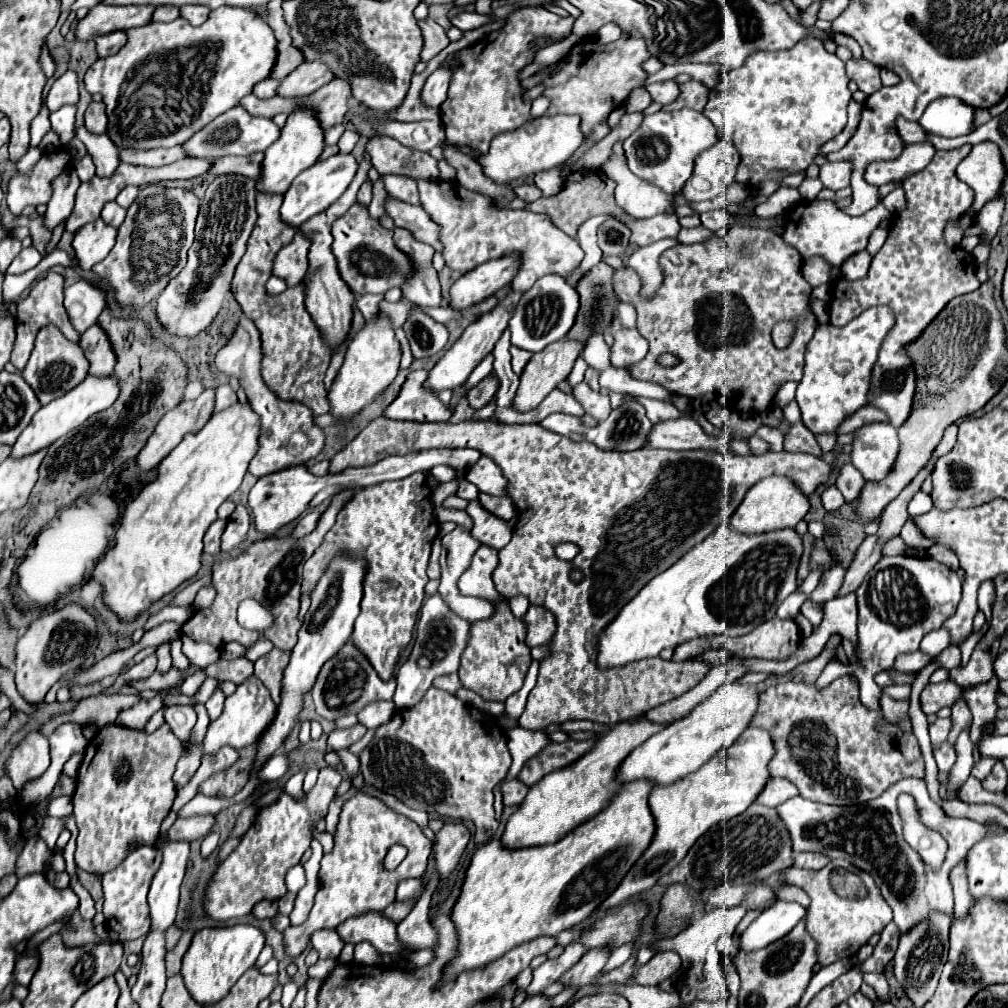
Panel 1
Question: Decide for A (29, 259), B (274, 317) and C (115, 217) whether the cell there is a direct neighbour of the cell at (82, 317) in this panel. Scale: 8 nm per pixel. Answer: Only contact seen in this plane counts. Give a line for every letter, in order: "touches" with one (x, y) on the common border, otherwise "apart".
A: apart
B: apart
C: apart

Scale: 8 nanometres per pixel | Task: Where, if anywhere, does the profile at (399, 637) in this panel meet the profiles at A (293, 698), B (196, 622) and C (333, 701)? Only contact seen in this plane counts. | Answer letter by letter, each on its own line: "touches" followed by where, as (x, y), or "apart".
A: touches (362, 585)
B: touches (324, 536)
C: touches (370, 662)

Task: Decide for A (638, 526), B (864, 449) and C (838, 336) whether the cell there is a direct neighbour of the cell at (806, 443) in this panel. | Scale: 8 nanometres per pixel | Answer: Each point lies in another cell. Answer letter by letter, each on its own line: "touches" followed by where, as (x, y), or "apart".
A: touches (804, 452)
B: apart
C: touches (808, 428)

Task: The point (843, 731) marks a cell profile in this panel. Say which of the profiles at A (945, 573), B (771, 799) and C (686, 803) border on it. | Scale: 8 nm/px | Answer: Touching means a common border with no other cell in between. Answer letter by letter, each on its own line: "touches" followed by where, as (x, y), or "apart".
A: touches (875, 717)
B: touches (789, 780)
C: touches (772, 743)

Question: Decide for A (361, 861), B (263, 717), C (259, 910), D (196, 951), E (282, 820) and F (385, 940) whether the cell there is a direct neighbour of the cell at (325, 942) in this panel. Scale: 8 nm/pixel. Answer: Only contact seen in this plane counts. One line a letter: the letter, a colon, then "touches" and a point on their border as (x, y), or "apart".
A: touches (319, 929)
B: apart
C: apart
D: apart
E: apart
F: touches (339, 937)

